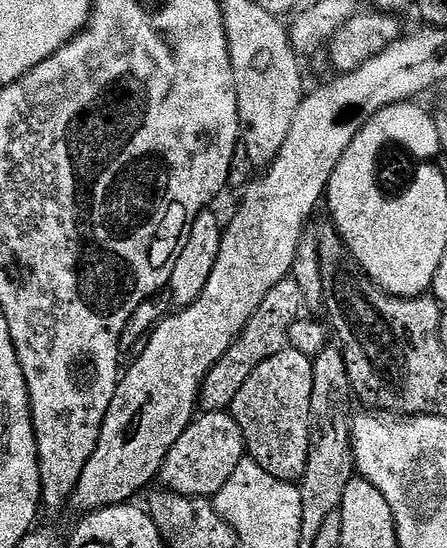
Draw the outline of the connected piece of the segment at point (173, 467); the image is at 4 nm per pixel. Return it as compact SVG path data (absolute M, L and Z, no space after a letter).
M205 411L199 418L193 419L192 425L184 432L166 458L163 468L160 469L159 479L164 480L163 487L174 491L179 496L193 498L214 498L230 482L230 474L238 470L238 466L246 459L244 435L238 422L228 412Z

